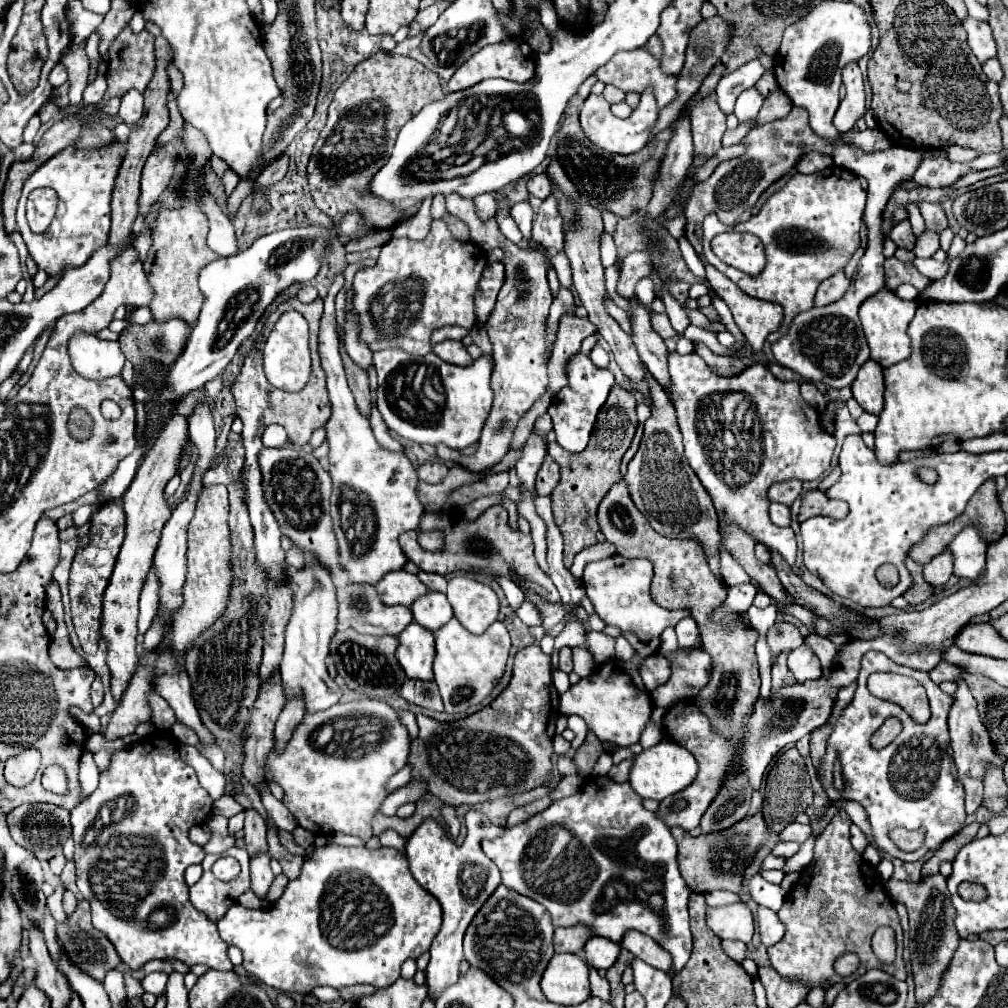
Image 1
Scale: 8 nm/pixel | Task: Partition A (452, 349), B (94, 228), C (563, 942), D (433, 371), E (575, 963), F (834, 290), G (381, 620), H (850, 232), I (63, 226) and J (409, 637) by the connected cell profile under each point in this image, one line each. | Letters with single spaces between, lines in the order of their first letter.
A
B I
C
D
E
F
G
H
J

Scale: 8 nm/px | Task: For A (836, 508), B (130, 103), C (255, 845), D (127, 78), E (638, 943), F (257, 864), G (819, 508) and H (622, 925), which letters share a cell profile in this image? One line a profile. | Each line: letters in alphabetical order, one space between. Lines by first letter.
A G
B
C
D
E
F
H

